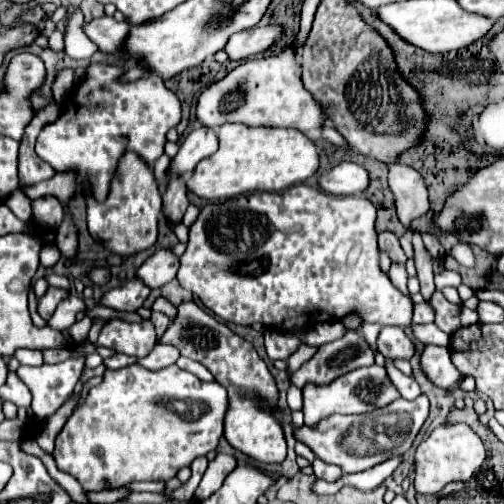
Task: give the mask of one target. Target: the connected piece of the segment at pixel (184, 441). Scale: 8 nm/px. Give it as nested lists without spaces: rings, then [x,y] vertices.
[[[137,364],[121,370],[107,370],[103,382],[89,390],[85,402],[75,408],[57,434],[51,456],[57,468],[75,476],[87,492],[123,488],[137,481],[167,482],[177,476],[177,470],[191,466],[197,456],[205,456],[217,448],[227,404],[227,390],[219,382],[203,382],[175,364],[159,372],[151,372]]]

